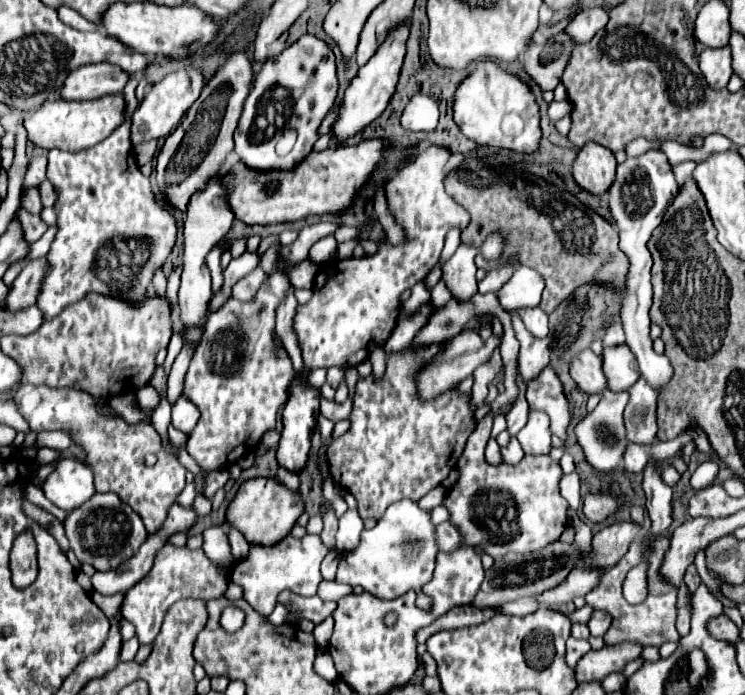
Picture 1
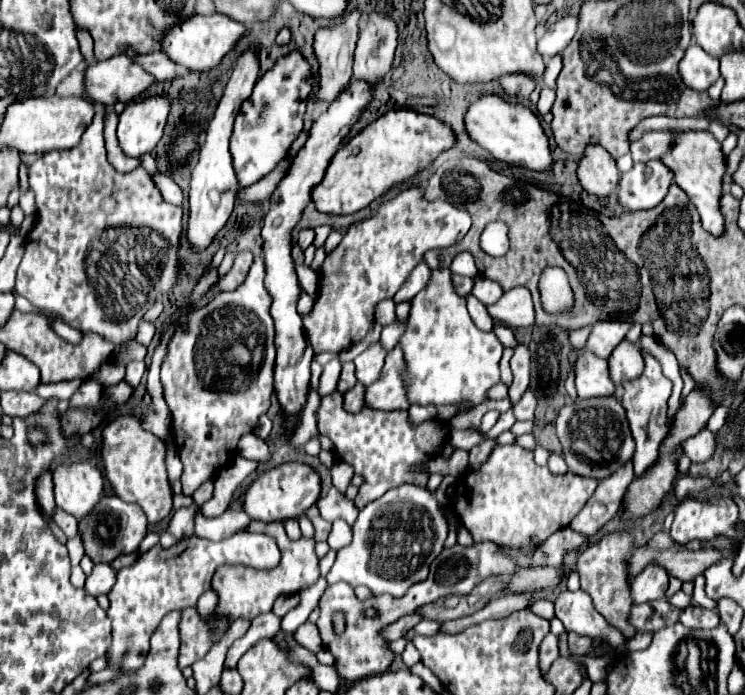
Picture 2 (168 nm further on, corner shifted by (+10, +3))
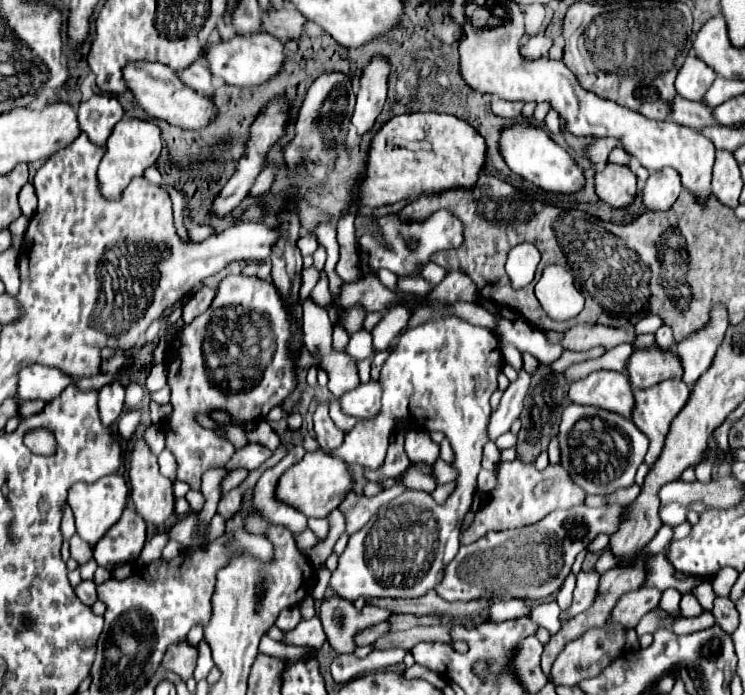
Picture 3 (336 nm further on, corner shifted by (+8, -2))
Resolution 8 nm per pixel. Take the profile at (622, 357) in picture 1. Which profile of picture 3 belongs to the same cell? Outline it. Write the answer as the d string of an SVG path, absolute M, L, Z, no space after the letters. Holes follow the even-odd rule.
M650 345L646 349L634 351L628 361L628 377L632 387L646 389L666 379L680 379L684 373L678 353Z

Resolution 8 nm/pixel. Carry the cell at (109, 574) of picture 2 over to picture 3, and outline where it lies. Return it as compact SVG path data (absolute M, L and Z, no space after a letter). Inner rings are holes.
M82 581L78 587L74 587L74 593L82 603L92 605L96 601L96 585L94 585L94 581Z

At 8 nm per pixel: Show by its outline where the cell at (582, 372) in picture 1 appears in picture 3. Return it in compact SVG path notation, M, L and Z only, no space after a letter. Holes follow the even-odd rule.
M594 371L588 377L570 385L570 399L580 405L594 405L606 411L614 411L622 417L632 417L634 393L626 373L618 371Z

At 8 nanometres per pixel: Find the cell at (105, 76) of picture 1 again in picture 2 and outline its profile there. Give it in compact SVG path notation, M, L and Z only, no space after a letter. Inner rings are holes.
M124 54L94 60L82 72L84 94L88 100L112 106L116 100L128 102L144 92L154 78Z

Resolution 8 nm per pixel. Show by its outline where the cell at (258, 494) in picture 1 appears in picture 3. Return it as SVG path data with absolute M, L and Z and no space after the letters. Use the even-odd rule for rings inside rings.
M318 449L314 453L306 453L300 463L292 465L278 481L276 497L280 501L298 507L306 517L328 517L350 493L352 489L352 475L348 471L348 463L330 453Z

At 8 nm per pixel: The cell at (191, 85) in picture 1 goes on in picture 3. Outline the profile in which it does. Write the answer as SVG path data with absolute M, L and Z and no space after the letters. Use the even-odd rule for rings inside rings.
M122 119L116 123L116 127L110 133L110 139L106 141L106 151L98 167L98 187L100 195L104 199L118 201L122 197L122 191L128 187L128 183L134 177L142 177L144 169L152 167L162 151L162 137L160 129L154 123L140 121L140 119Z

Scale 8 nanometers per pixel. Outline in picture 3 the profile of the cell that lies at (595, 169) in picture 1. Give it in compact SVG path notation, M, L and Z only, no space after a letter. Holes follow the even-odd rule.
M608 163L596 173L596 193L614 209L626 209L636 197L636 175L626 165Z

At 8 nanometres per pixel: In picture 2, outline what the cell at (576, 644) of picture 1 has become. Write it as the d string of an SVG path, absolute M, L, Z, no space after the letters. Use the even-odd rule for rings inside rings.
M548 634L540 648L540 668L546 672L558 656L560 656L560 640L554 634Z

